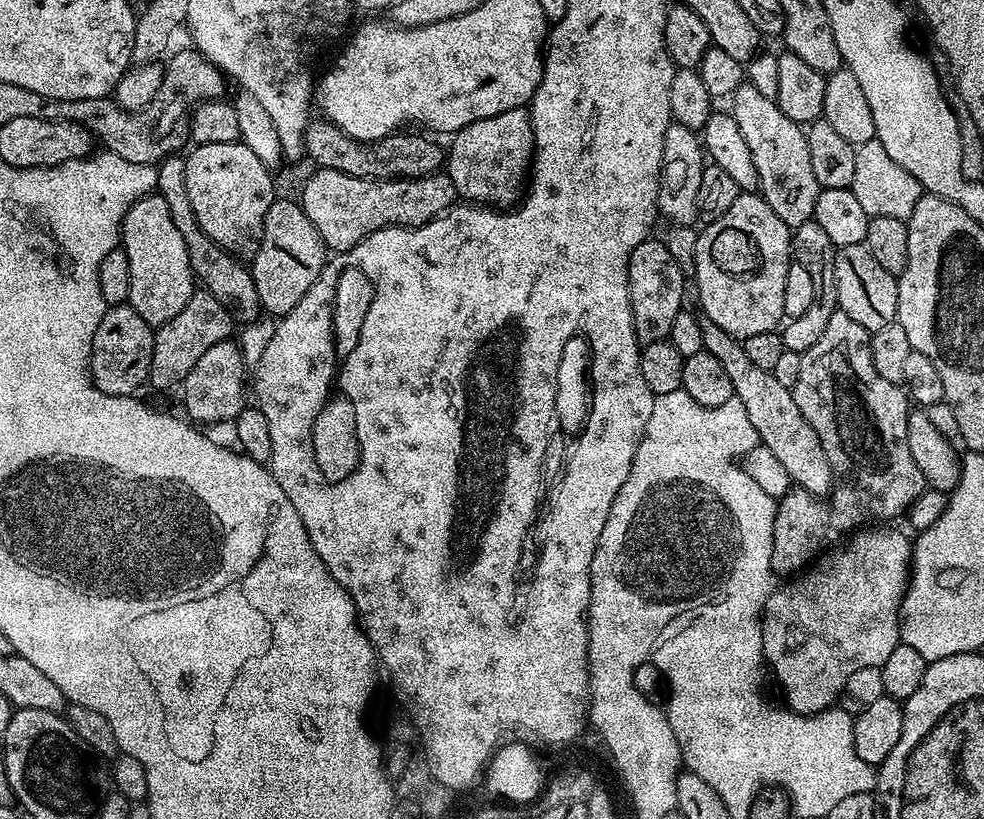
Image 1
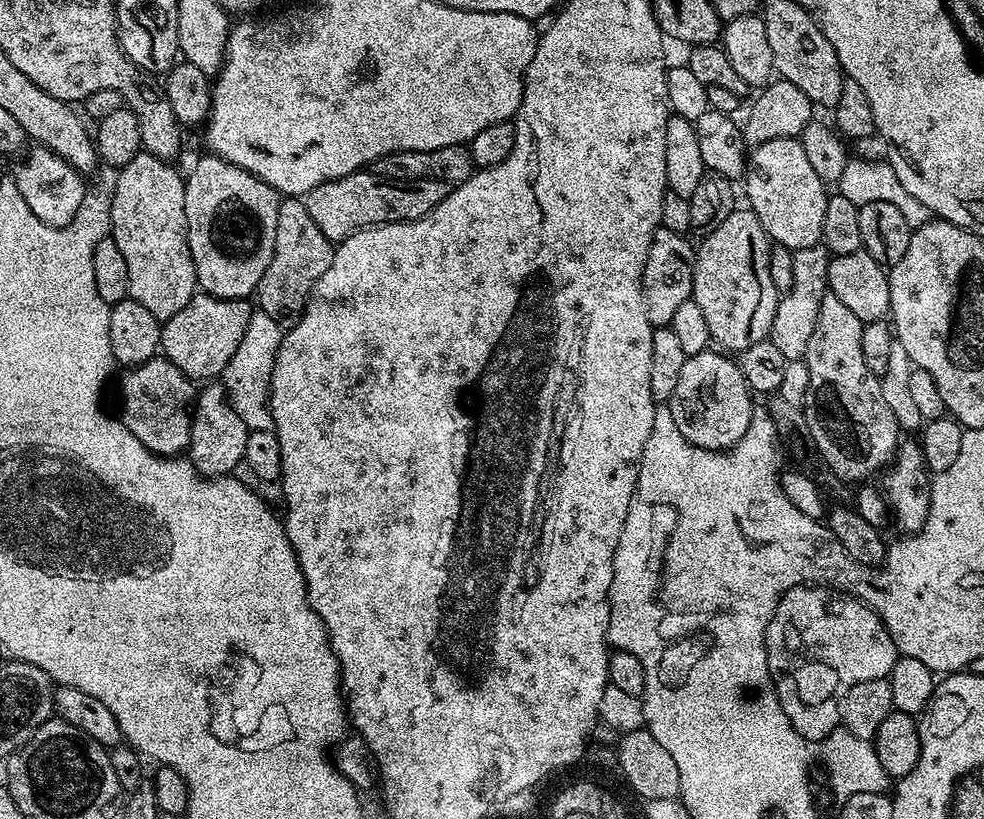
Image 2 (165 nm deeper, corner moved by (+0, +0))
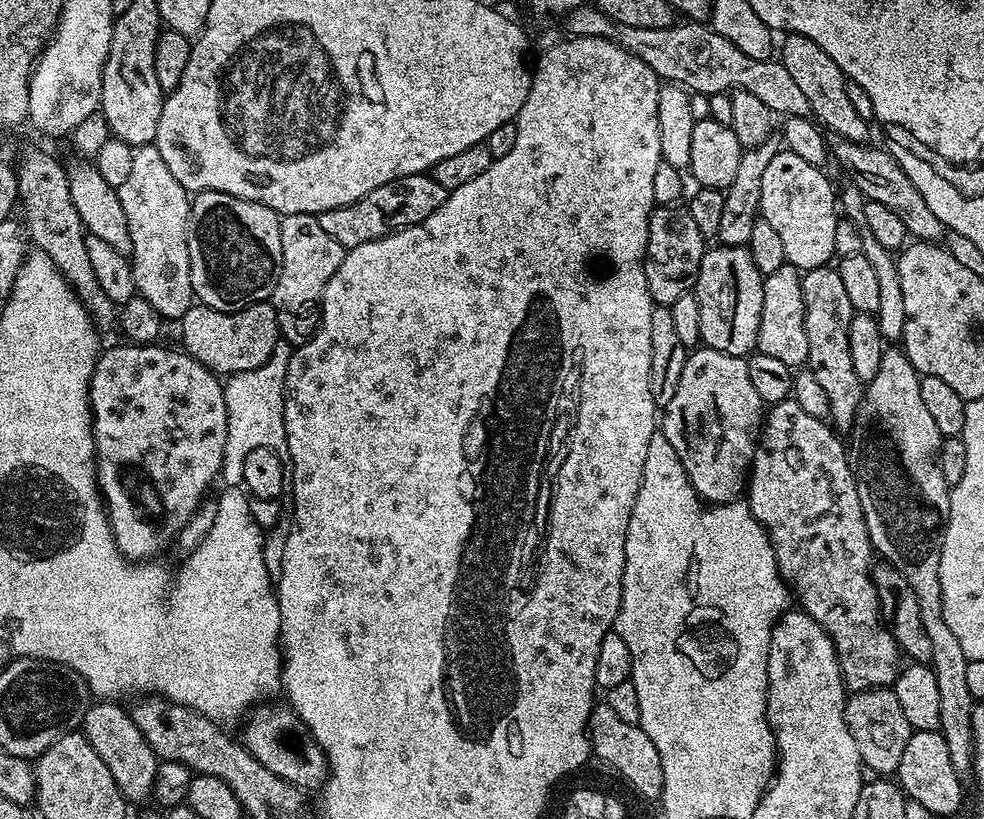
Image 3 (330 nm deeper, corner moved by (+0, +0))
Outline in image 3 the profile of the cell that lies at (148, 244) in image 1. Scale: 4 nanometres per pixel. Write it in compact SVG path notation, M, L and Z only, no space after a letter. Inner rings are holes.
M155 143L139 145L134 151L134 162L126 182L118 190L122 211L126 214L126 226L130 226L130 242L132 251L132 273L136 290L165 321L178 322L190 310L194 303L192 283L190 282L190 250L188 249L188 209L190 207L190 193L187 188L170 174L170 166L166 166L162 154Z

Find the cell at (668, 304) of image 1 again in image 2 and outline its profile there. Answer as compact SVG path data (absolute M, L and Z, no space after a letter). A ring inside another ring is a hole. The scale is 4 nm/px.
M661 226L650 242L646 266L642 274L642 298L646 302L646 318L653 328L667 328L682 302L692 299L692 275L696 269L696 248L682 232Z

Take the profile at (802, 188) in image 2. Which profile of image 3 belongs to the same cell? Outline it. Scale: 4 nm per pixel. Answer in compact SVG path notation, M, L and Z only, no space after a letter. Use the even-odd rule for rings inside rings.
M781 150L762 173L760 215L770 222L782 241L786 261L801 273L823 268L833 263L834 226L838 219L838 192L815 164L798 158L798 154Z

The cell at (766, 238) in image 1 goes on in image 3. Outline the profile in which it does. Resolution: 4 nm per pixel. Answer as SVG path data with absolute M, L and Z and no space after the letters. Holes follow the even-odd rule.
M720 244L716 248L709 247L704 253L700 269L696 275L695 294L698 298L698 310L702 317L700 339L703 347L713 348L722 354L747 357L755 349L758 338L758 322L762 318L762 286L764 277L760 275L758 266L754 266L754 258L745 245L730 246Z

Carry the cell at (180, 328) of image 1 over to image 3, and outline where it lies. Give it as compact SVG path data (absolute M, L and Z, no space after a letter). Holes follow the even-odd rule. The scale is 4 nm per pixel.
M196 302L178 321L183 351L193 356L202 366L206 366L227 378L235 372L254 370L262 366L271 356L277 343L282 340L278 326L278 314L270 302L251 304L237 312L214 310L210 306Z

